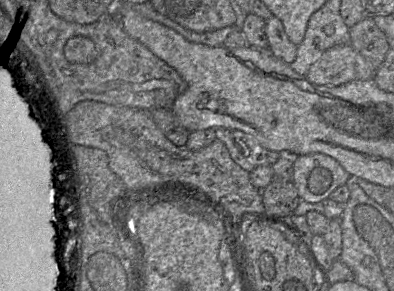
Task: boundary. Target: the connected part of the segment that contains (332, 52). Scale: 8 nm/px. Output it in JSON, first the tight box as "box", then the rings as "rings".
{"box":[305,44,376,86],"rings":[[[343,44],[326,50],[305,77],[314,85],[339,86],[353,80],[374,79],[376,71],[350,44]]]}

